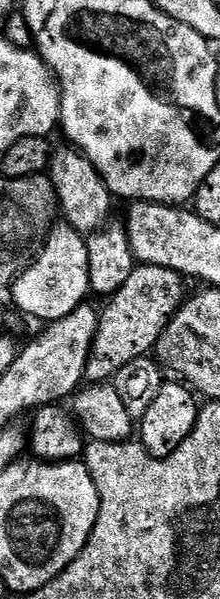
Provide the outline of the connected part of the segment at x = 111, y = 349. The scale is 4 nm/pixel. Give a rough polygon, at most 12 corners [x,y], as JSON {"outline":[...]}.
{"outline":[[134,265],[100,311],[85,377],[154,353],[186,279]]}

